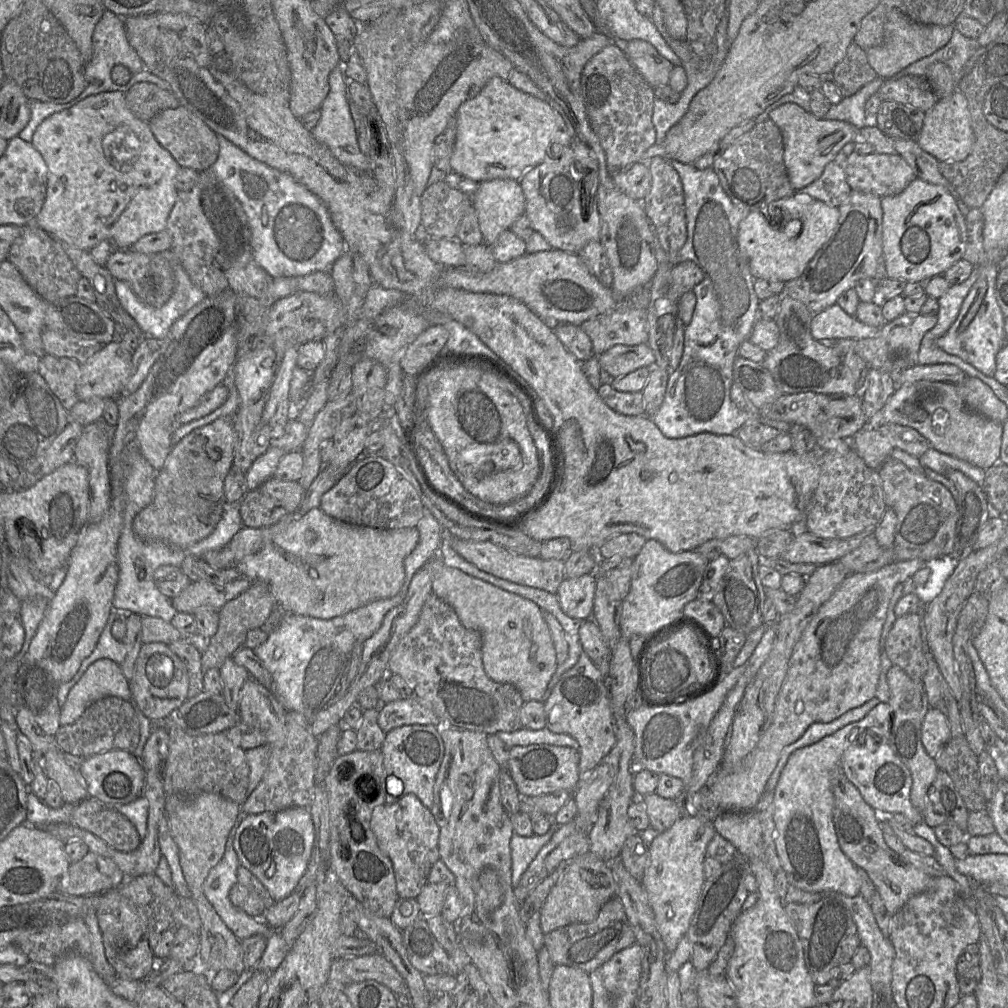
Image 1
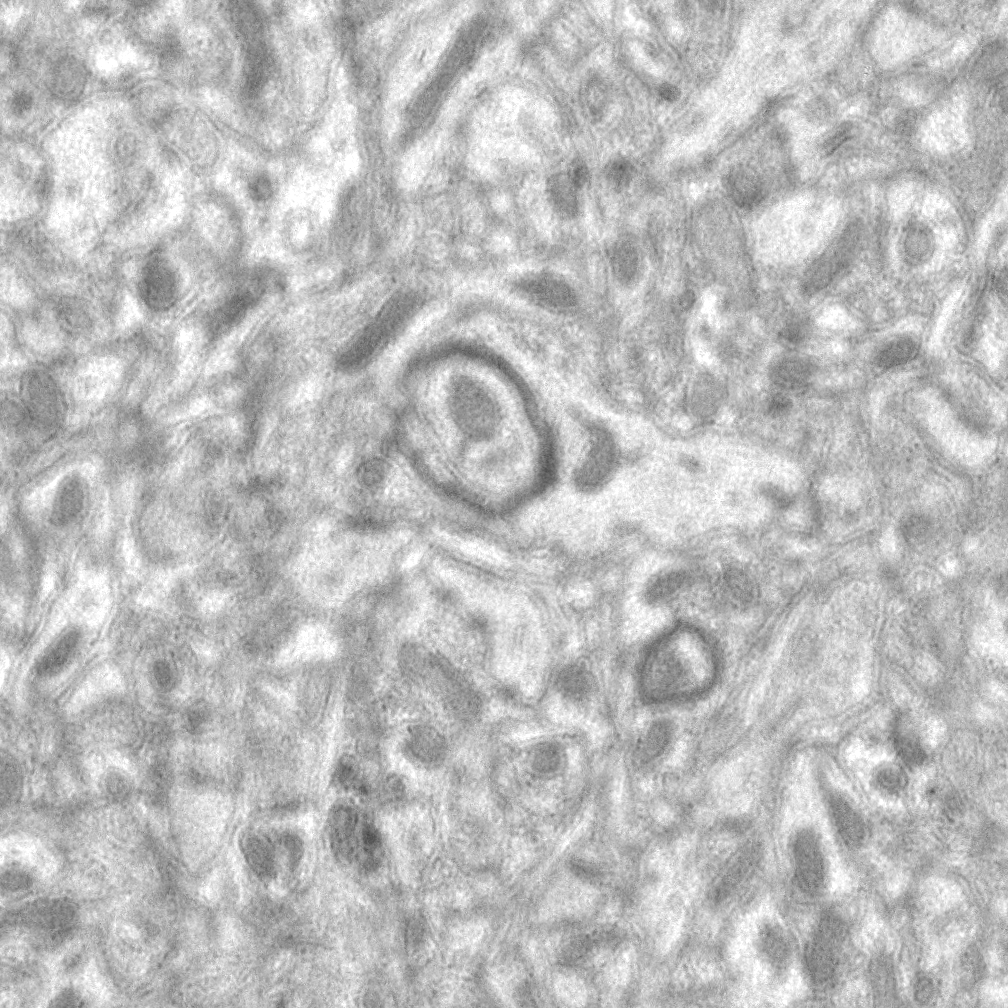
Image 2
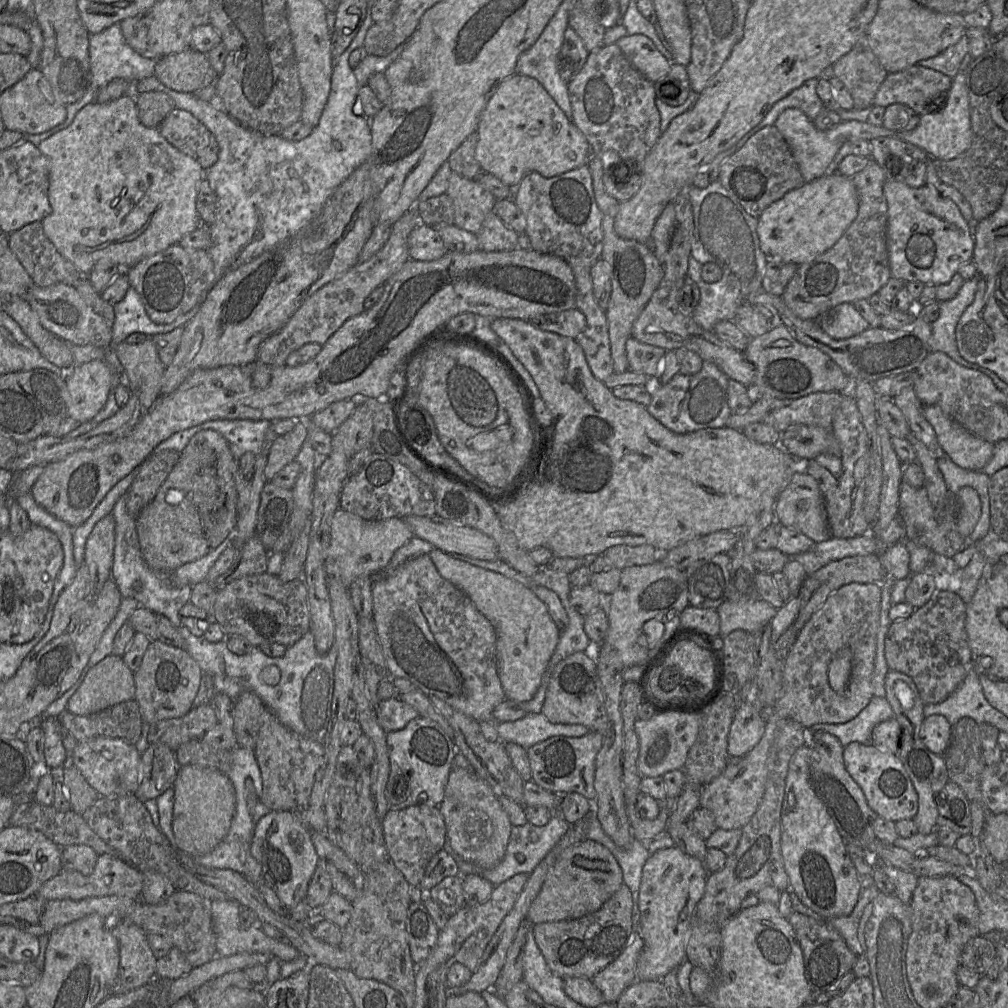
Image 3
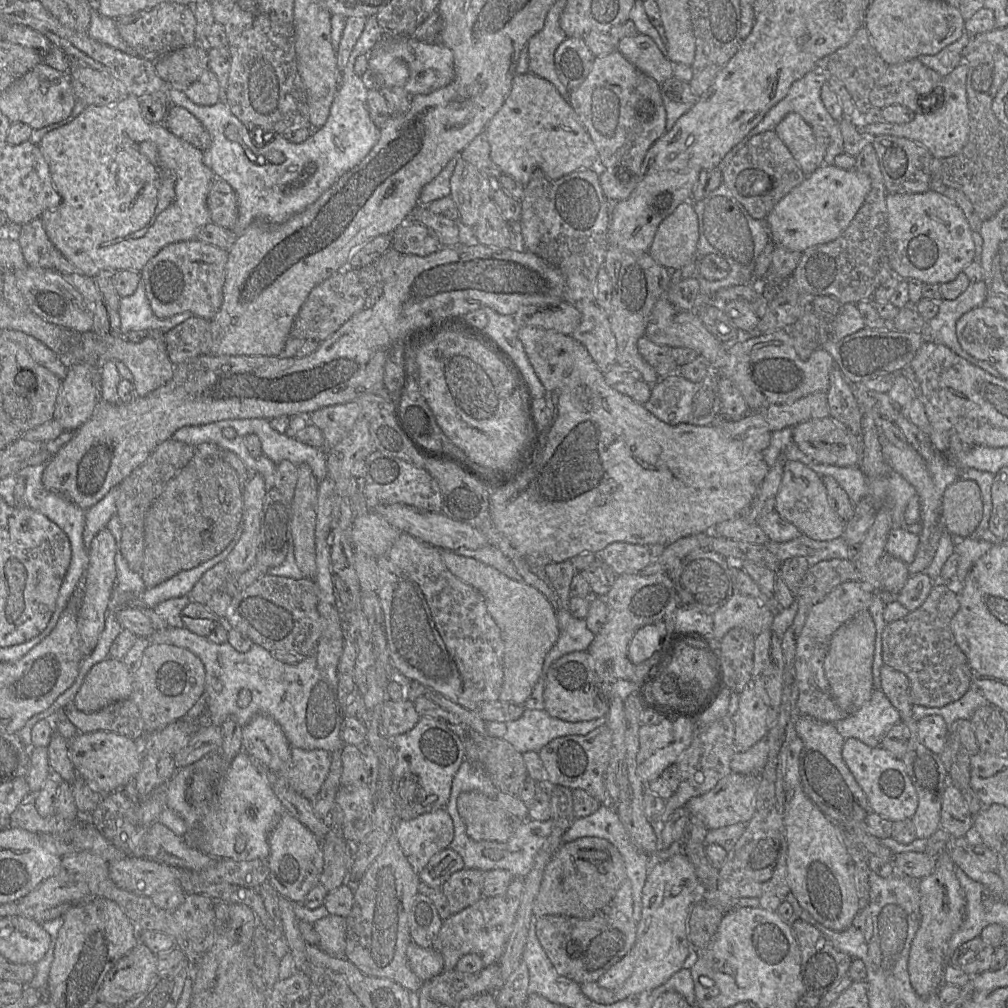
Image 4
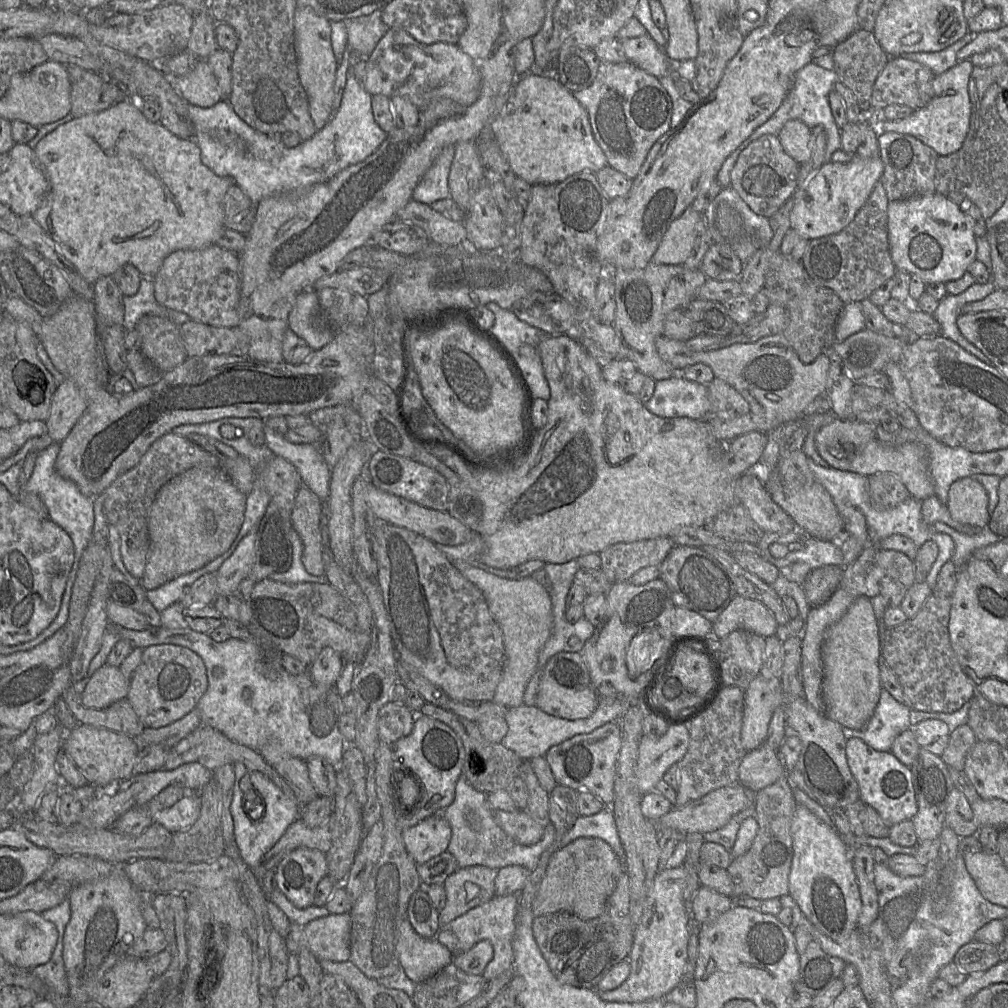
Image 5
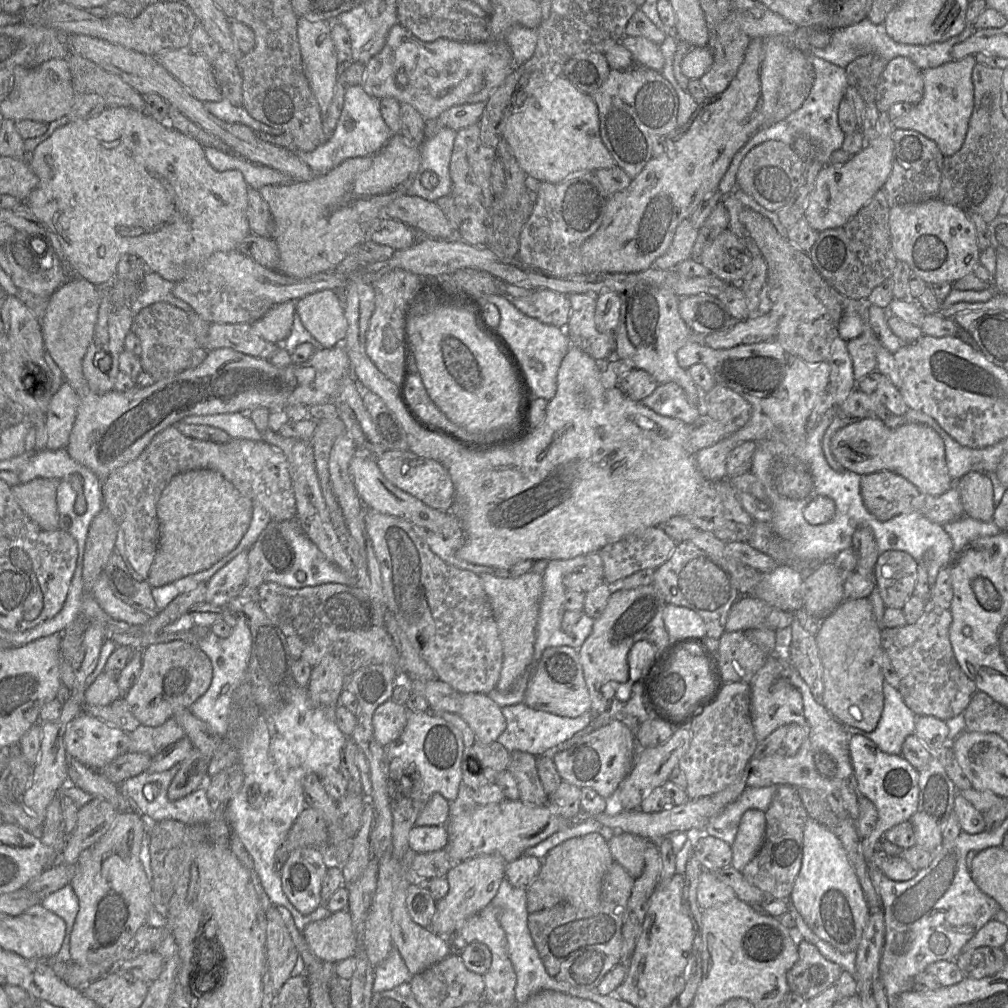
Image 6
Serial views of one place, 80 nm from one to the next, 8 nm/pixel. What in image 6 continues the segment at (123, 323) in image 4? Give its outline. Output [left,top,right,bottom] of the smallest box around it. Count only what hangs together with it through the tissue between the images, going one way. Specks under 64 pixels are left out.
[130,272,192,317]

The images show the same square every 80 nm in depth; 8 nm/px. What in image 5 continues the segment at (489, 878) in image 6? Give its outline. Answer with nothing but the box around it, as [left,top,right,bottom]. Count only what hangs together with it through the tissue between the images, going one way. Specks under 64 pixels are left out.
[439,865,497,926]

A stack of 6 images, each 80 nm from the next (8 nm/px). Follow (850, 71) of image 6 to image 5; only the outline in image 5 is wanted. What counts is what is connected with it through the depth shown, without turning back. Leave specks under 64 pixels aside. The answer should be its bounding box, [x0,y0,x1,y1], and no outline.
[832,29,891,114]

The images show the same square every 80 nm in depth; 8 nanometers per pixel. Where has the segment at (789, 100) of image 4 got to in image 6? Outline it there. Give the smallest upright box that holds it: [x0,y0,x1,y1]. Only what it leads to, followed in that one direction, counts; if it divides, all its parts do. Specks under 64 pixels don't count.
[746,53,848,166]

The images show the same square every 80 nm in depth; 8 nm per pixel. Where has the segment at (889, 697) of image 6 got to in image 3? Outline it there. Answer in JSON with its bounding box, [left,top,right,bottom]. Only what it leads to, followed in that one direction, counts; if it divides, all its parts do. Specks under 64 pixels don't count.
[808,696,894,747]

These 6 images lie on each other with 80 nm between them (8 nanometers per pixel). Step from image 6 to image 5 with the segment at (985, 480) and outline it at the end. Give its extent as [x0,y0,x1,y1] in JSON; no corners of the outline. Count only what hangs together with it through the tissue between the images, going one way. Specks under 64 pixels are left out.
[946,476,989,528]

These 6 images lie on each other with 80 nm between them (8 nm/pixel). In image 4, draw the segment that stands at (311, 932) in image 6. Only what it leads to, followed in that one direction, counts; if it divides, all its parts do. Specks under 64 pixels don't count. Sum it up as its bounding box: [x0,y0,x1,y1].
[313,915,346,957]

